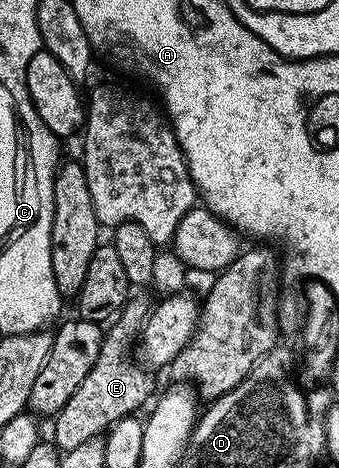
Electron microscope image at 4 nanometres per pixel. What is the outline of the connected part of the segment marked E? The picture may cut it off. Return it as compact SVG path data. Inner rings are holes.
M134 299L124 306L118 318L110 324L112 327L106 328L101 353L97 353L97 361L93 369L89 369L89 377L85 377L85 381L77 385L77 393L73 393L73 397L65 401L59 414L54 416L53 442L60 452L72 451L77 449L77 445L85 445L85 441L100 438L118 419L134 416L138 412L135 410L147 398L152 398L151 390L155 387L154 381L151 380L152 372L144 369L133 358L133 344L140 334L149 307L141 300Z

